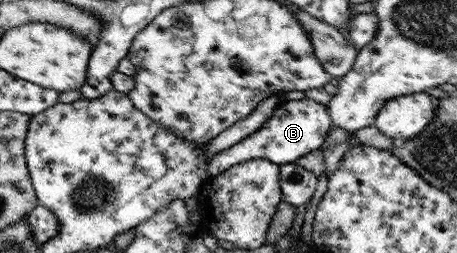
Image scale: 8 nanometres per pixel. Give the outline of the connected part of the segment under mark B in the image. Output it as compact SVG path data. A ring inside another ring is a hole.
M304 97L300 100L284 100L268 117L268 120L252 134L245 136L237 144L230 146L212 156L206 166L206 176L214 177L220 172L231 168L233 164L248 162L248 160L268 160L277 165L292 163L304 154L310 154L321 149L326 136L330 132L330 117L327 107Z

